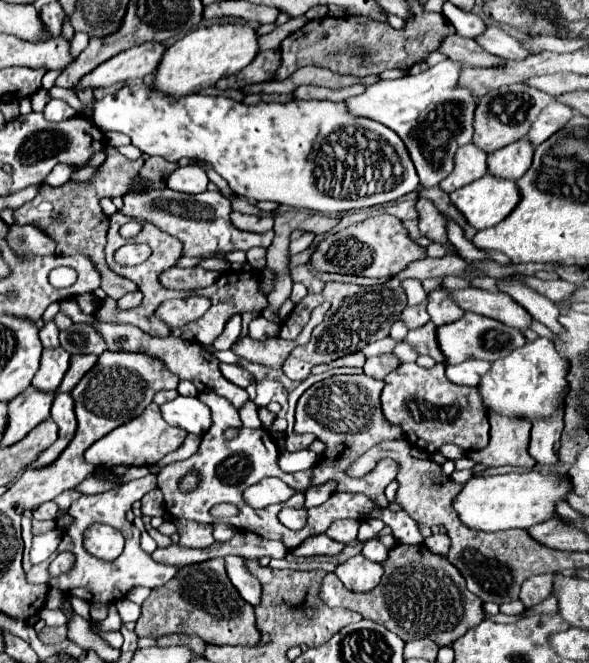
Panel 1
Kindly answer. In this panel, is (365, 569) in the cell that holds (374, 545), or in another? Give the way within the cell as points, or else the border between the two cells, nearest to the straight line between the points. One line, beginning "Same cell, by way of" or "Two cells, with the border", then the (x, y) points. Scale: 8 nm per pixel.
Two cells, with the border (361, 554), (365, 556), (365, 558), (368, 558), (373, 562), (382, 563)

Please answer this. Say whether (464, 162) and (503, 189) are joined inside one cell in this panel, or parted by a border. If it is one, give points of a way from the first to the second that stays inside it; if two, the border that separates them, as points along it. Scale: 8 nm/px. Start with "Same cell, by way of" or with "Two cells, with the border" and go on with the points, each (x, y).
Two cells, with the border (449, 194), (459, 190), (459, 188), (463, 189), (463, 186), (468, 186), (471, 182), (479, 180), (479, 178), (488, 173)

